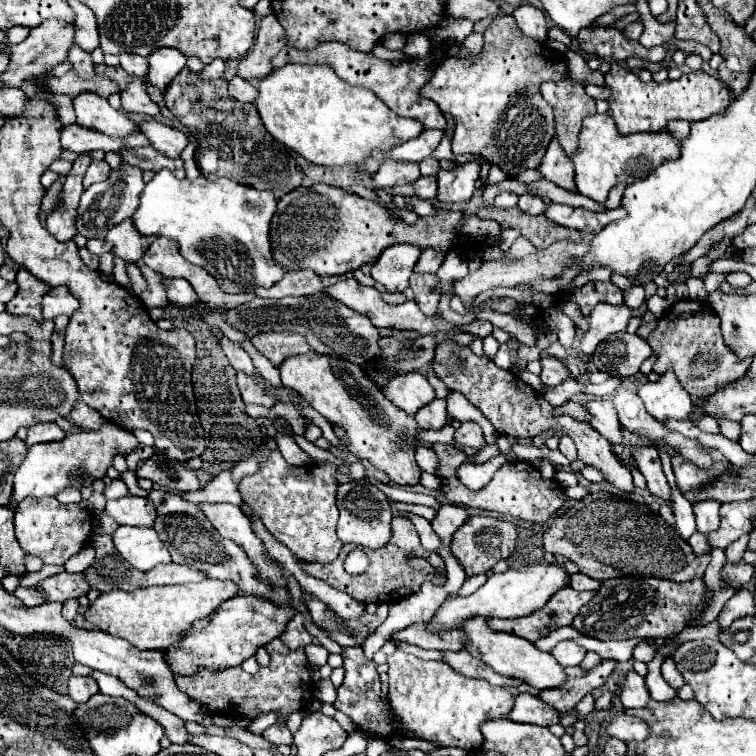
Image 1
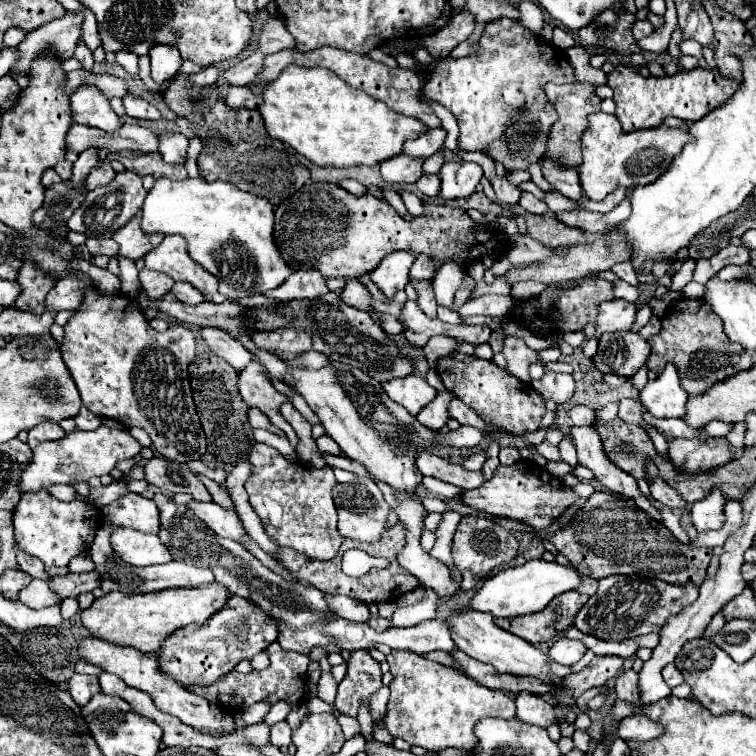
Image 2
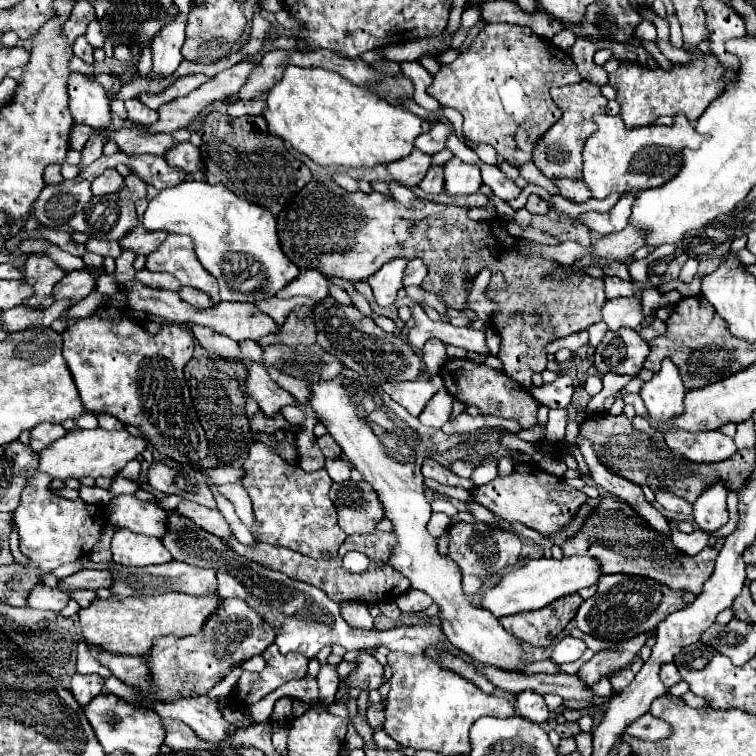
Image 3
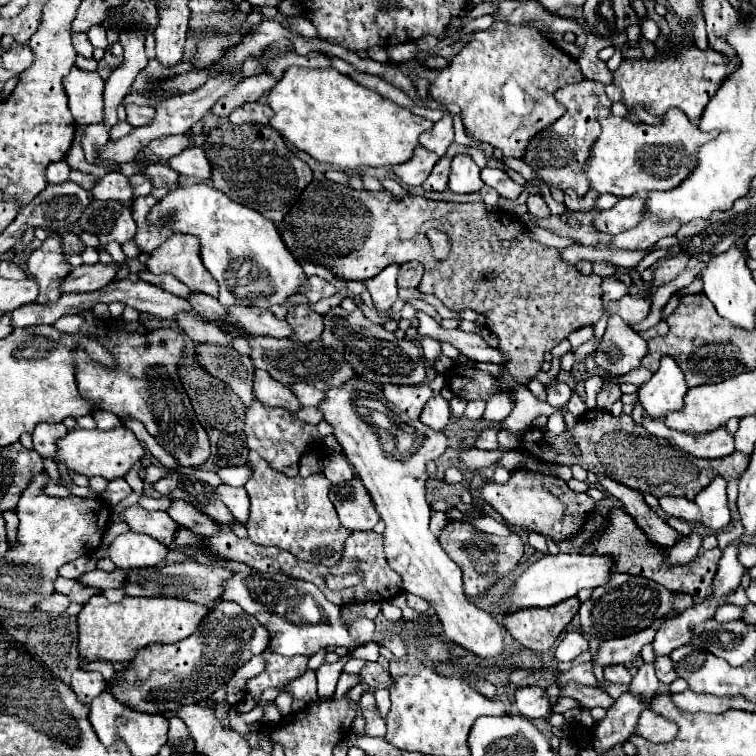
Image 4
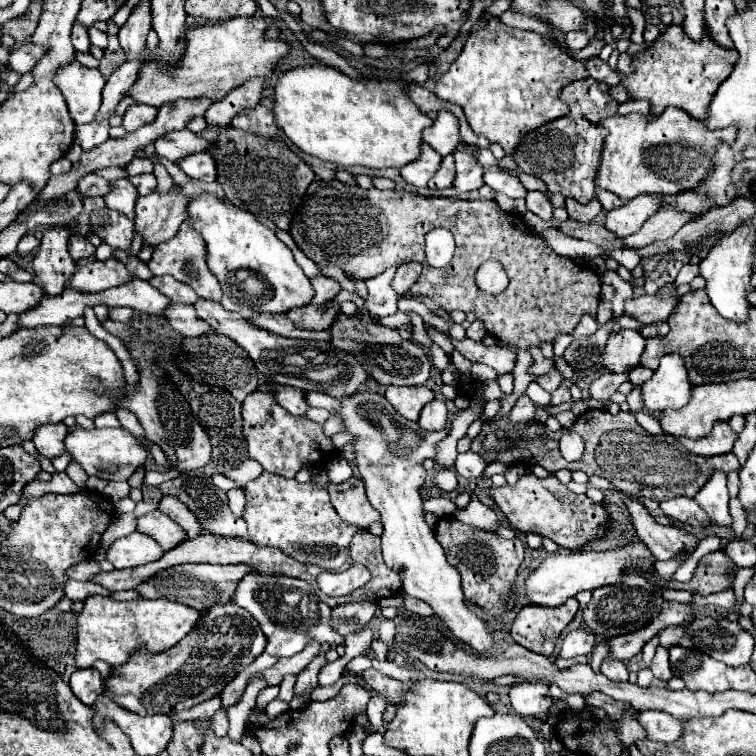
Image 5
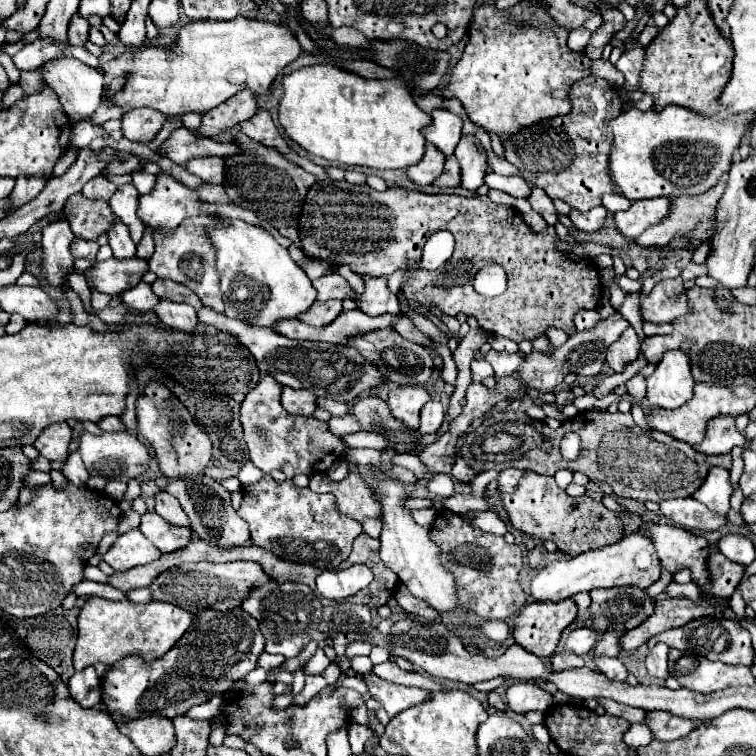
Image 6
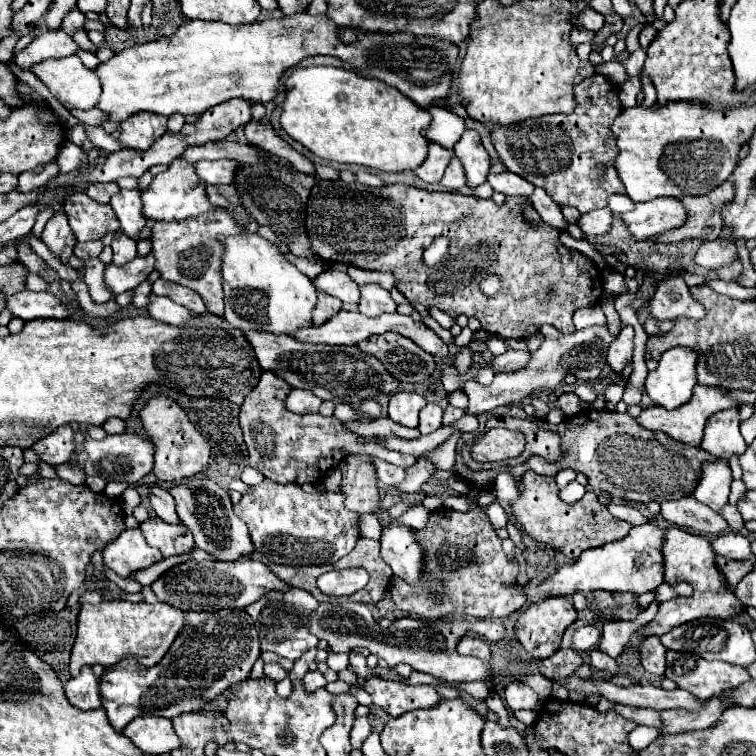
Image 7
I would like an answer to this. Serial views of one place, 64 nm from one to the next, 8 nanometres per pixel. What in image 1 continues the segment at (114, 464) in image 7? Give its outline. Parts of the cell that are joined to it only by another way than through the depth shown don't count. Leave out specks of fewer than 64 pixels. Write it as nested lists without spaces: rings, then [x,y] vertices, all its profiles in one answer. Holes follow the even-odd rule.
[[[106,422],[94,432],[74,432],[64,436],[60,442],[46,442],[28,448],[28,454],[20,468],[14,474],[14,506],[26,496],[56,496],[60,490],[72,486],[80,490],[82,486],[90,486],[94,480],[100,480],[106,470],[112,466],[114,456],[130,454],[138,448],[138,440],[132,432]]]

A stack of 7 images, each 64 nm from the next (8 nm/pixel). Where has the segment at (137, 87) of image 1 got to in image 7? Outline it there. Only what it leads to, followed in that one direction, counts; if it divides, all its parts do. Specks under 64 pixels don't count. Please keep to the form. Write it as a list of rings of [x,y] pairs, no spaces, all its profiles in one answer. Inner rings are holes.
[[[138,112],[120,124],[120,144],[122,148],[132,150],[148,150],[164,132],[166,132],[166,116],[156,116],[150,112]]]

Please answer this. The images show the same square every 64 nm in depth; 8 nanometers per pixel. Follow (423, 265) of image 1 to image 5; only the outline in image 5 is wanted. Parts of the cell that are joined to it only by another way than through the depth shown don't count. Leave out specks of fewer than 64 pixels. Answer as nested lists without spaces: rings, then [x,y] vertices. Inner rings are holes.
[[[418,262],[400,266],[400,268],[396,270],[396,274],[394,274],[394,280],[392,280],[392,288],[396,290],[396,294],[398,294],[398,296],[406,294],[408,288],[418,280],[420,272],[422,272],[422,264],[418,264]]]

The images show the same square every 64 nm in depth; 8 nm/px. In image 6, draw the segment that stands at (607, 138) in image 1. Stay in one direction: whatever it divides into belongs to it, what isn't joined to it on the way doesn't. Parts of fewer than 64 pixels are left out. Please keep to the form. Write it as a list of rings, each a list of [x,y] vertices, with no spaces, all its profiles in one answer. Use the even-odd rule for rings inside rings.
[[[676,104],[662,110],[624,110],[610,124],[614,146],[610,152],[610,176],[618,192],[628,200],[658,196],[702,194],[718,184],[730,170],[732,154],[742,134],[754,122],[754,112],[734,116],[702,116]]]

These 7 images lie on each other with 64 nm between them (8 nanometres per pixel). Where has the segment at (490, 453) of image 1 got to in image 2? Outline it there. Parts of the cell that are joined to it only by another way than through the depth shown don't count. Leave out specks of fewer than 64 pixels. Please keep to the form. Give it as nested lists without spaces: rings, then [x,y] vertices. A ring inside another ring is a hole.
[[[478,452],[478,454],[472,454],[470,458],[466,458],[466,460],[462,460],[460,462],[460,466],[464,468],[464,470],[478,470],[482,464],[484,464],[484,460],[487,459],[486,453]]]

